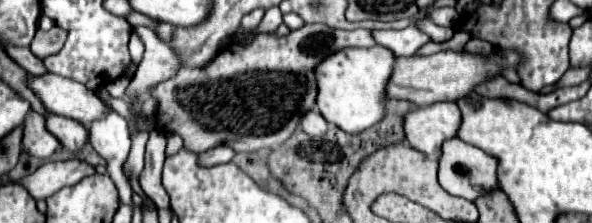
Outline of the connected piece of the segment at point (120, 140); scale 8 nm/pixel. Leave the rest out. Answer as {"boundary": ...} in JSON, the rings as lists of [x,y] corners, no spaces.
{"boundary":[[[108,103],[106,107],[110,113],[102,121],[94,121],[94,125],[88,127],[88,141],[96,153],[108,161],[108,175],[118,187],[120,201],[130,203],[132,189],[126,181],[126,175],[122,173],[122,165],[130,151],[130,133],[124,117],[120,117]]]}

